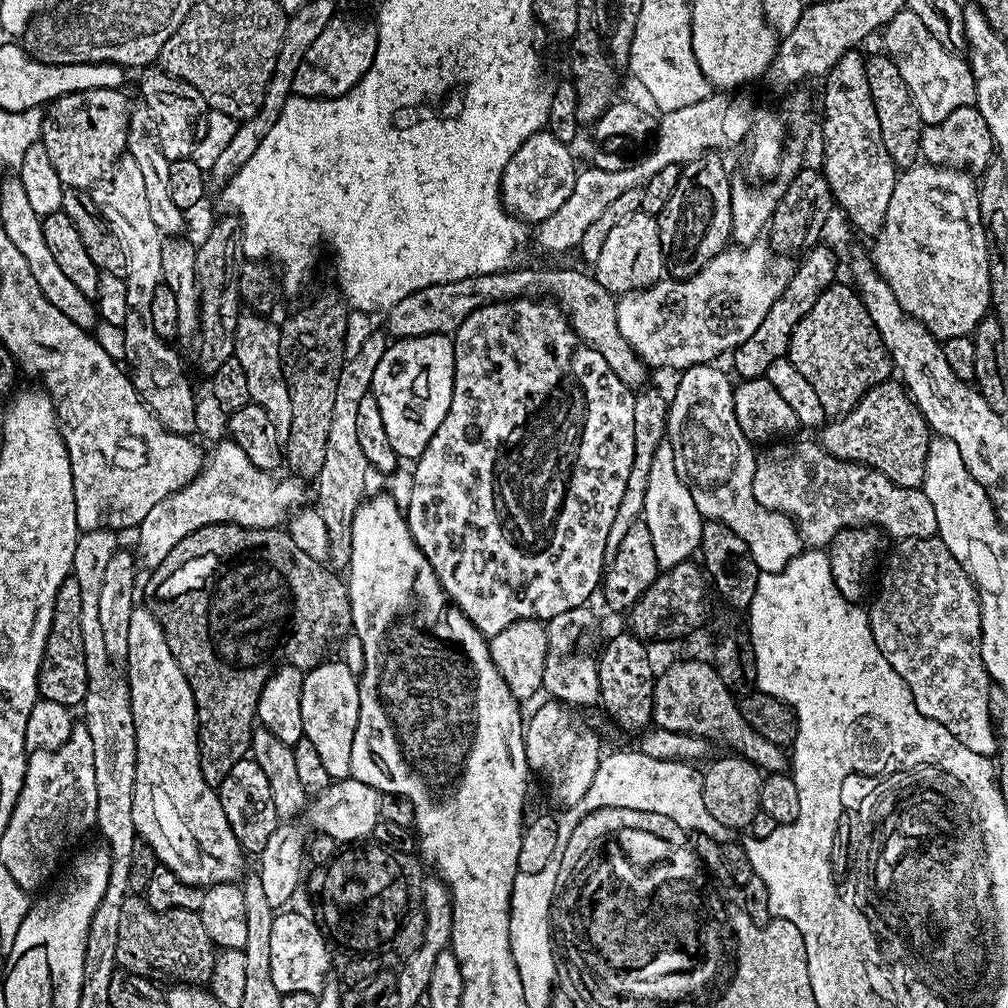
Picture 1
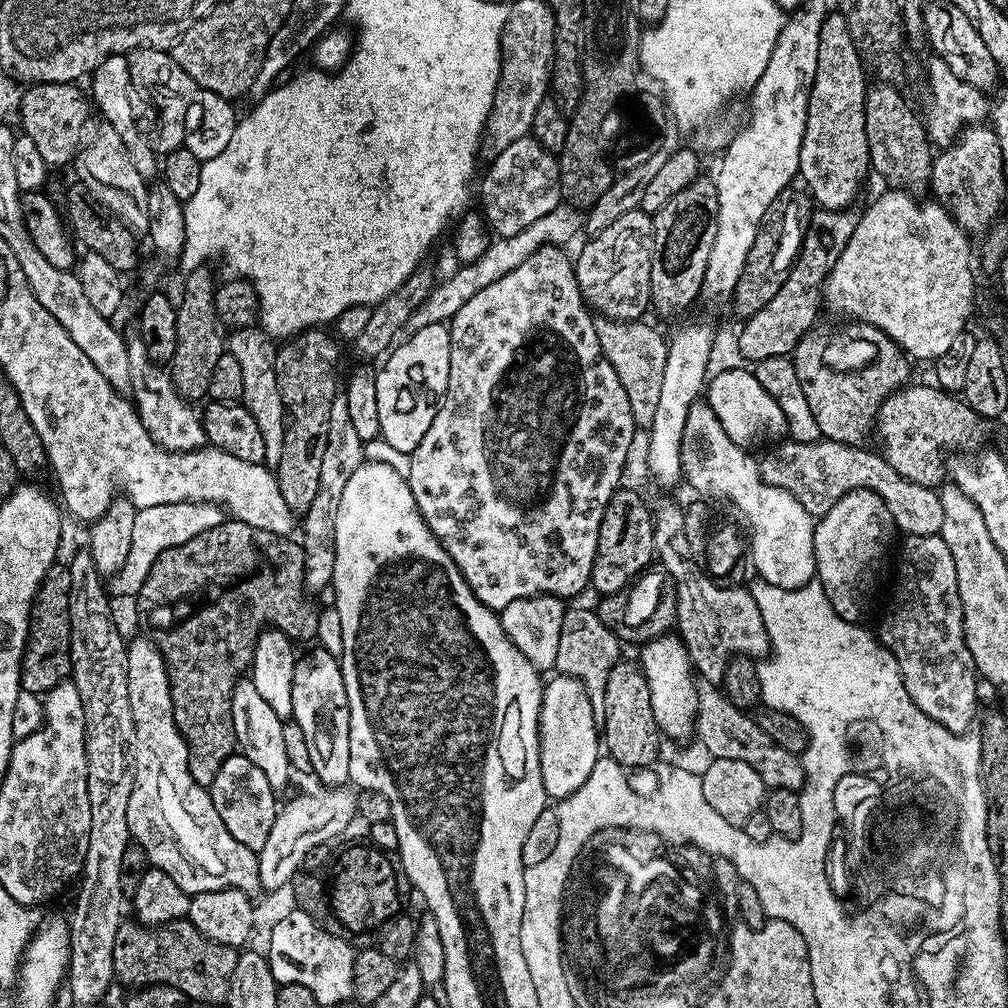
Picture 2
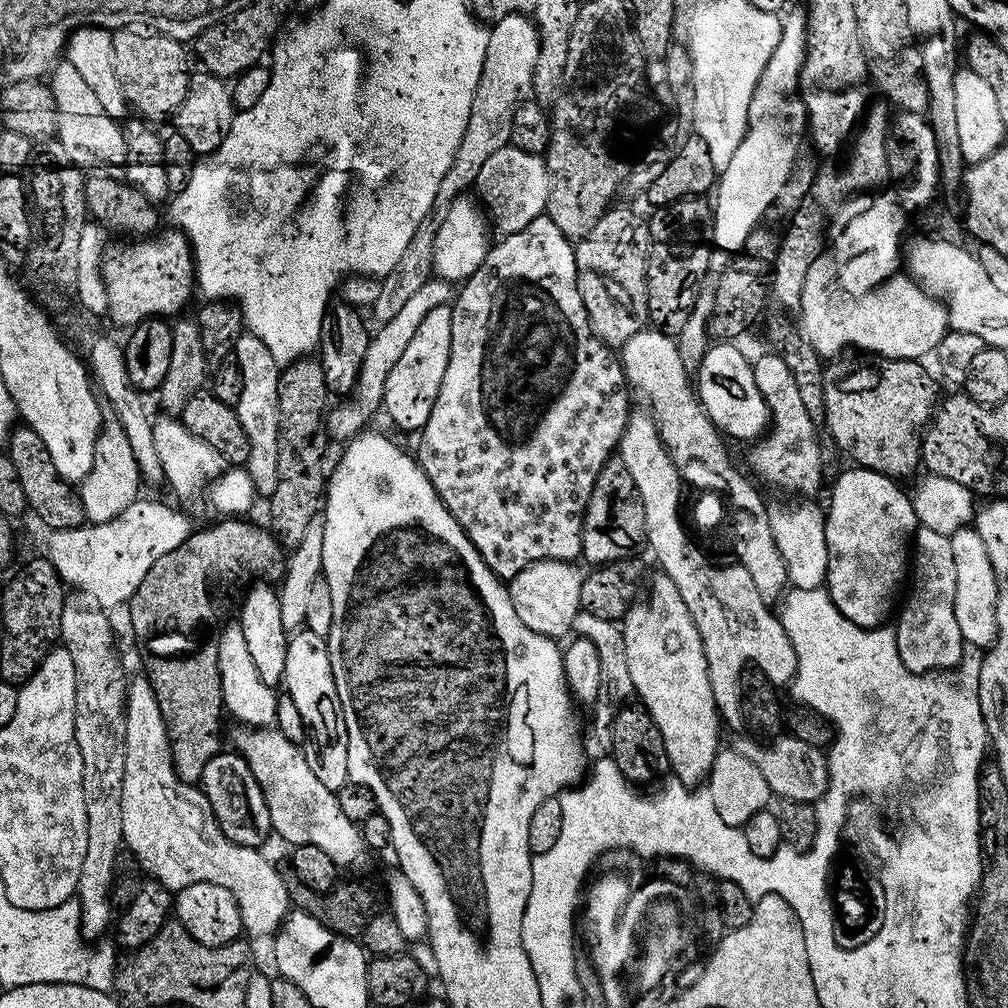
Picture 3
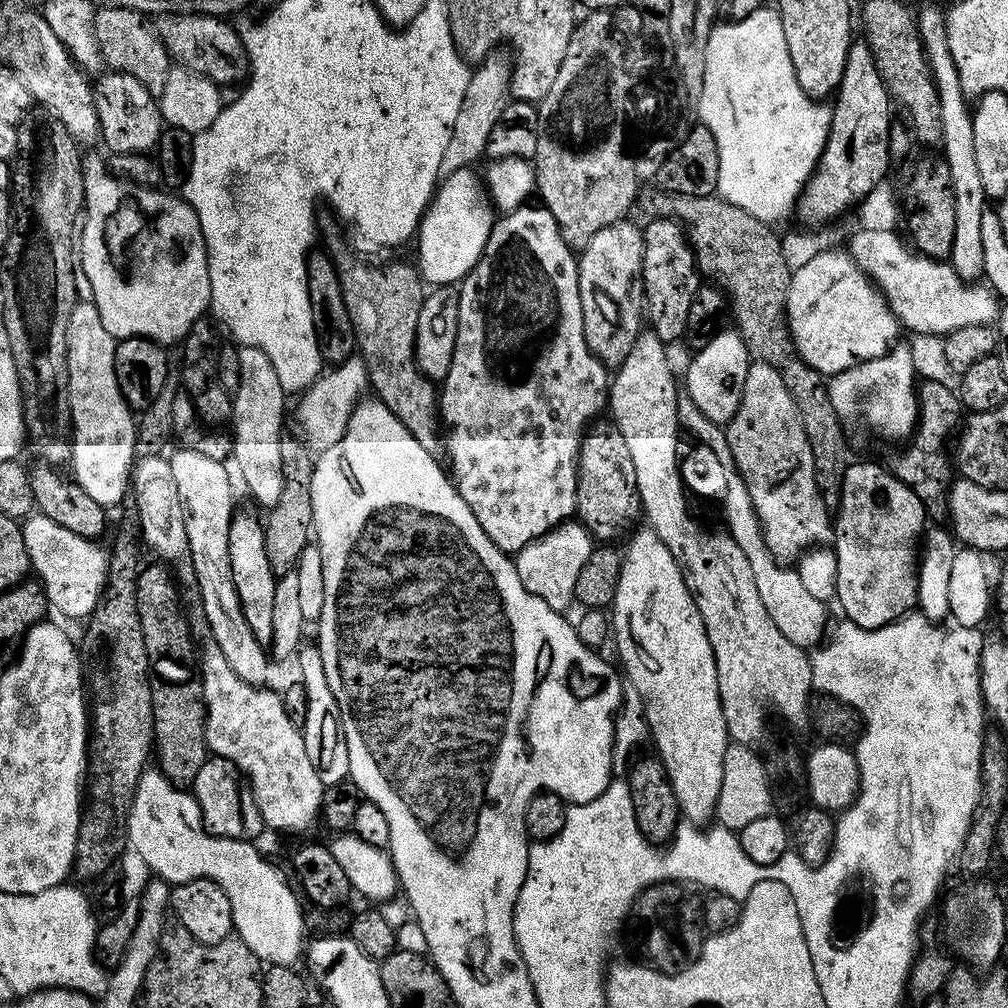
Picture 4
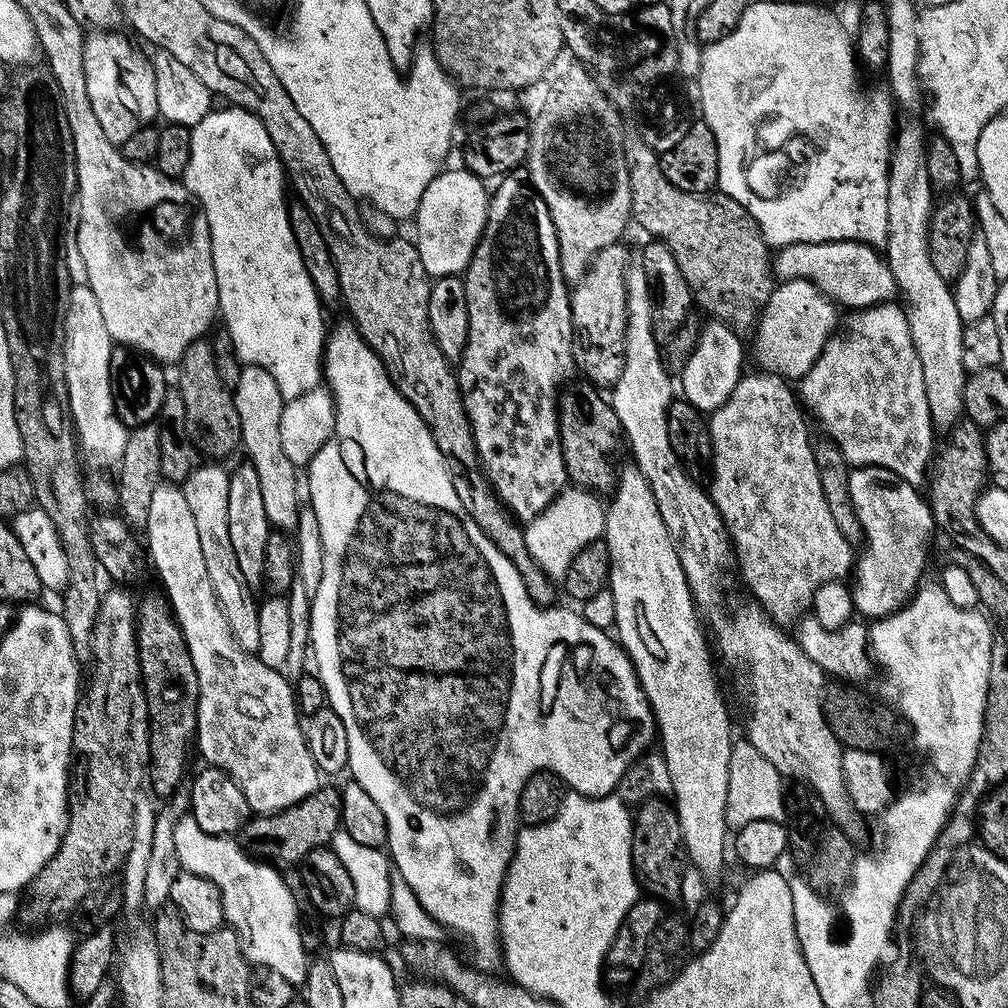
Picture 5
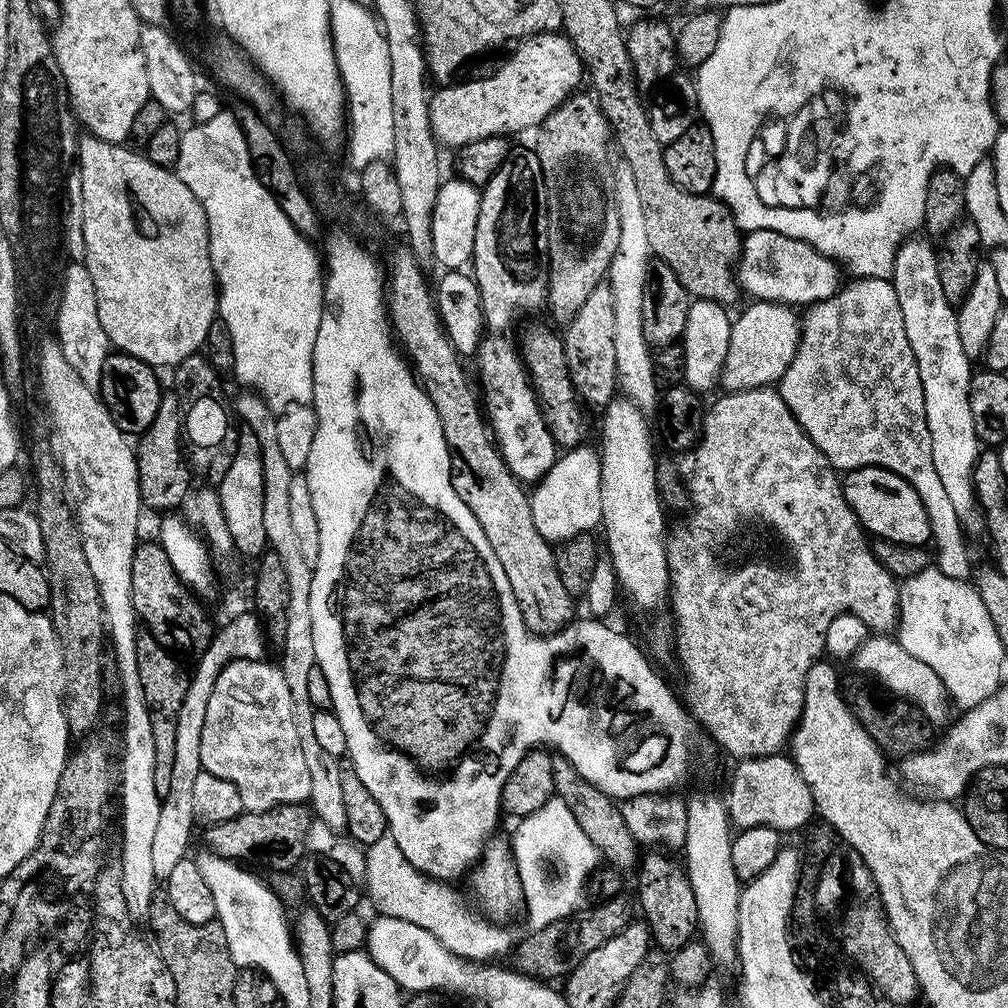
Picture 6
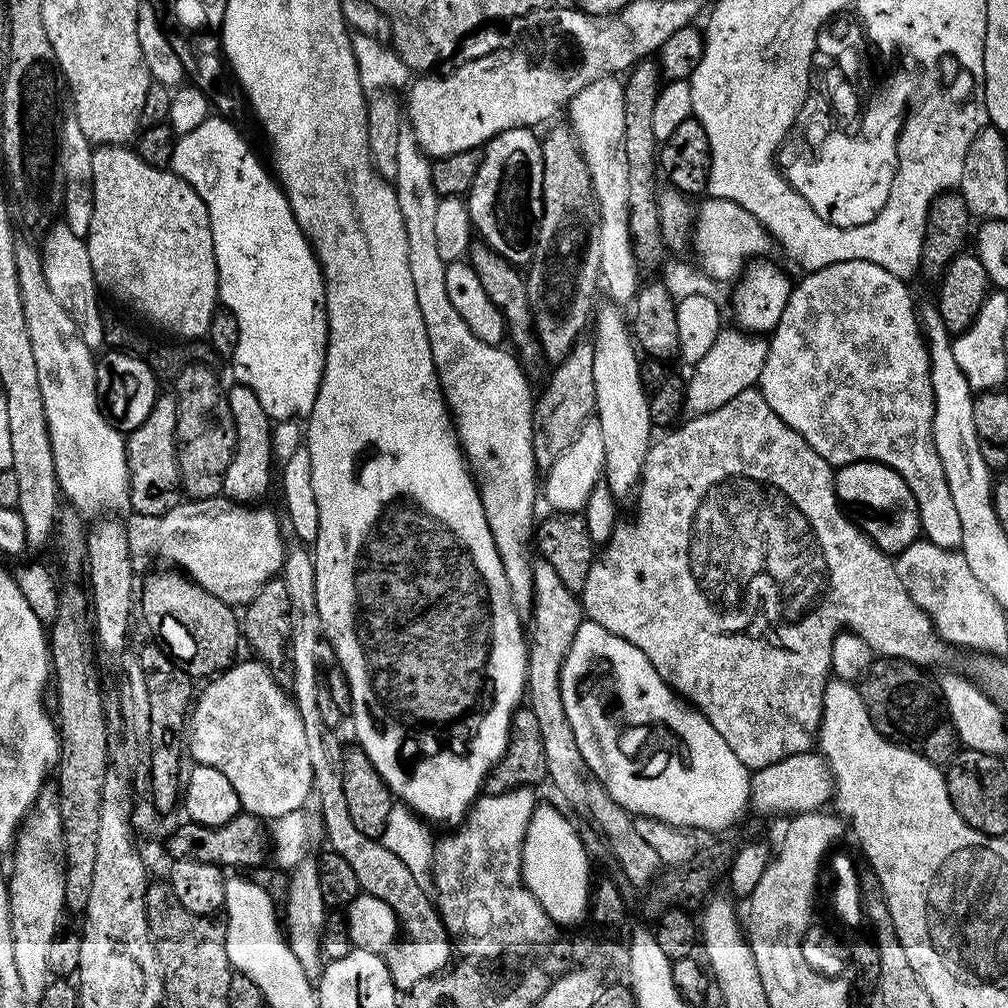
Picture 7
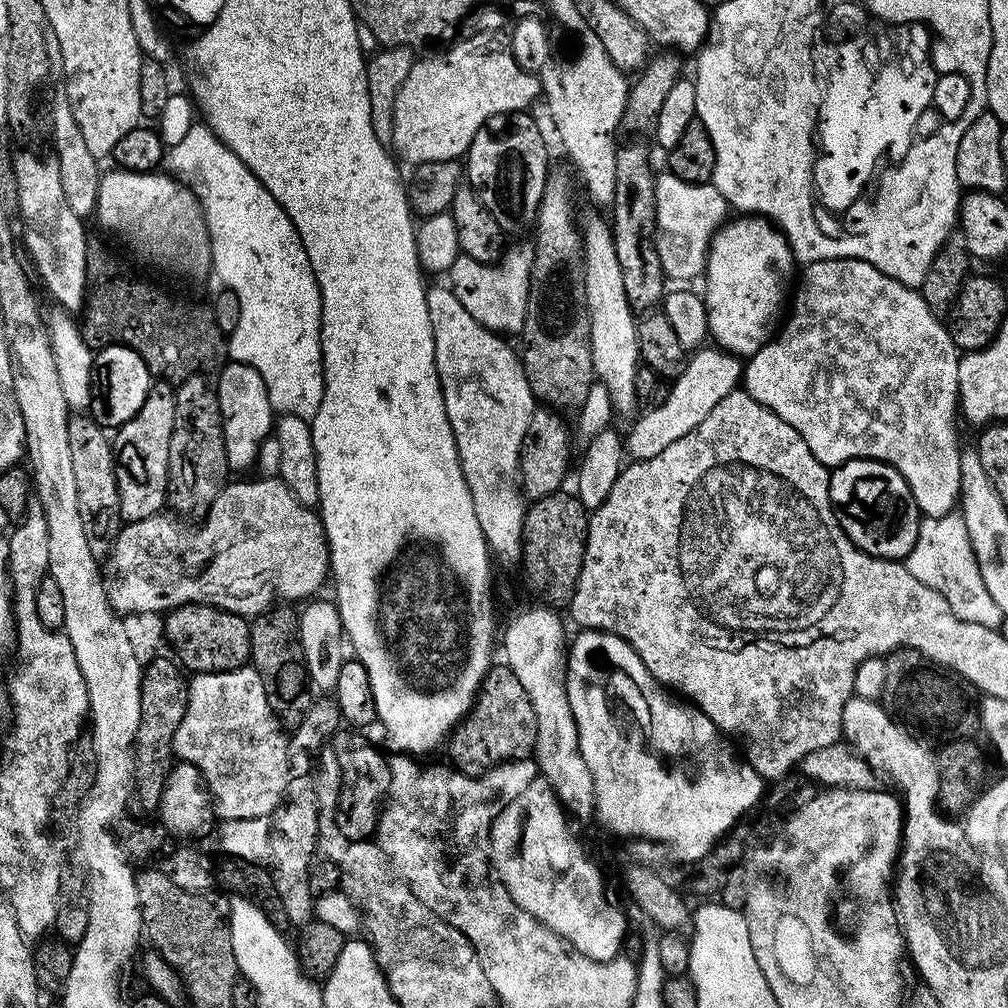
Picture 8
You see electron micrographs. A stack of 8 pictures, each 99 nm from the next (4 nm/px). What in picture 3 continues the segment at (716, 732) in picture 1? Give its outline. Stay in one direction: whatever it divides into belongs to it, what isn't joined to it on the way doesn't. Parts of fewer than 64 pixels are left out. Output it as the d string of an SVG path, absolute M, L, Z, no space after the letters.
M748 734L743 735L736 741L731 741L730 747L742 754L742 758L750 758L750 762L758 766L773 797L781 801L793 800L807 804L823 798L824 791L828 788L828 758L825 749L810 746L810 742L802 742L791 734L781 734L767 742L761 742Z

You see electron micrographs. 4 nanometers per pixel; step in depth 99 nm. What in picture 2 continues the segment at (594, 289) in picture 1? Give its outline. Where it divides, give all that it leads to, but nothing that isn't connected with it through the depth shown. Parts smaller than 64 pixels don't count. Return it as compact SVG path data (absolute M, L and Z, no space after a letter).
M598 316L594 318L594 322L600 353L614 366L615 373L626 390L631 416L637 429L651 429L662 392L662 373L668 357L667 339L664 340L658 331L642 320L627 322Z

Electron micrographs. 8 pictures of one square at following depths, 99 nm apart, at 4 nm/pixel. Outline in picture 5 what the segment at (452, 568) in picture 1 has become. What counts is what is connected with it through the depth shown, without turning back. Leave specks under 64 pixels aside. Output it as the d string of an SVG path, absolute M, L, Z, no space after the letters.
M521 166L506 176L499 177L488 201L488 217L484 232L480 235L478 246L472 255L472 261L468 263L462 279L466 286L466 310L468 311L468 337L464 352L458 361L458 379L460 381L460 393L462 402L466 406L468 421L474 434L476 443L476 453L480 459L480 467L483 468L485 476L488 477L489 484L496 491L504 507L516 517L517 521L527 522L540 515L561 491L569 483L568 471L562 458L562 446L560 445L560 427L558 426L558 414L560 413L558 401L564 384L573 375L577 375L576 359L572 353L572 297L570 295L570 285L562 274L562 266L558 258L558 238L554 230L554 222L550 218L550 210L546 202L533 188L531 180L528 178L527 167Z

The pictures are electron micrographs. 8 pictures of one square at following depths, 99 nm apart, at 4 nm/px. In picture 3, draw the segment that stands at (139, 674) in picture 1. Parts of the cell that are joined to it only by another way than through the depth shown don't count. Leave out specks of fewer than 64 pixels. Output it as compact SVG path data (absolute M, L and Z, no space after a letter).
M140 678L127 685L126 688L126 715L124 718L124 757L126 758L126 770L122 778L122 830L124 831L124 844L140 859L142 867L148 871L147 875L151 879L157 880L159 884L164 885L169 890L179 890L185 888L187 884L194 882L214 882L218 886L226 886L226 890L230 890L230 894L234 894L234 898L240 907L242 914L242 922L244 923L244 932L252 936L266 935L275 933L280 925L284 923L285 916L290 911L290 901L288 899L288 891L284 885L284 876L279 872L270 861L263 855L263 851L255 848L247 848L246 846L238 846L234 842L230 842L226 838L226 834L222 834L222 830L218 826L218 822L214 818L214 814L210 810L210 802L204 797L203 791L199 787L182 782L176 776L176 771L172 765L172 747L168 741L168 727L162 718L162 710L158 710L158 698L154 698L154 690L150 686L150 682L146 678Z

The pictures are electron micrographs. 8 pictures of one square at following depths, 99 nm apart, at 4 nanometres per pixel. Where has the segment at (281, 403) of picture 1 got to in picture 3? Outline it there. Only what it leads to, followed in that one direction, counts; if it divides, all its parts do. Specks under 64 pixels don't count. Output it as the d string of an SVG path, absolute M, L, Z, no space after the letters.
M241 334L234 341L234 358L238 362L238 370L242 370L242 398L238 398L235 410L238 414L238 422L242 422L242 430L246 430L246 438L250 440L250 454L246 471L252 479L257 493L264 498L271 497L274 486L278 486L278 378L282 371L282 365L274 362L270 350L266 350L266 342L262 338L251 334Z

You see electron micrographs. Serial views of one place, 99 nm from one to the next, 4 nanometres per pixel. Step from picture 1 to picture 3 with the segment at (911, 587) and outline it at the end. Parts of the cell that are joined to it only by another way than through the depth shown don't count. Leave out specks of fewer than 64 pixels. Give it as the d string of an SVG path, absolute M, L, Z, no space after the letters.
M917 527L914 537L914 551L910 556L910 580L912 589L908 592L908 601L904 609L895 617L894 631L896 645L902 662L911 672L917 674L936 674L941 670L952 670L965 659L966 645L962 638L962 630L958 630L958 618L954 618L954 586L962 575L961 569L956 569L956 548L952 545L952 536L938 534L938 530Z

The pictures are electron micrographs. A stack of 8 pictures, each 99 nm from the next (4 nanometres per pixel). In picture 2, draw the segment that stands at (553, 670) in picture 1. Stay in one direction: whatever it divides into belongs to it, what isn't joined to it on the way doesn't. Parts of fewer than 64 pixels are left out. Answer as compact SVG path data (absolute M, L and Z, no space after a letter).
M569 607L562 622L560 644L555 660L555 671L561 675L577 676L587 690L591 700L591 710L598 730L605 726L605 690L610 670L621 659L622 642L609 629L593 609Z

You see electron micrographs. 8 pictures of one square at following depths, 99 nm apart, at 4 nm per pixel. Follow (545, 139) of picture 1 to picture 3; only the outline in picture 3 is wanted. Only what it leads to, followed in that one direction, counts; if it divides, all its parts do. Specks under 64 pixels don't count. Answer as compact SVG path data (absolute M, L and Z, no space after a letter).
M509 144L486 158L474 188L481 196L479 199L485 206L495 231L497 228L504 236L517 233L534 218L543 215L548 207L550 180L547 161Z

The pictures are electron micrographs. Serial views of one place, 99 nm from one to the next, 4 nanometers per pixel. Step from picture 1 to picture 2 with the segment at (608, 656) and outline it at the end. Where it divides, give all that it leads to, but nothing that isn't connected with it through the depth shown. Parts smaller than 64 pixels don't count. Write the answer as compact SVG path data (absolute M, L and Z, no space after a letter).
M621 658L610 670L605 690L605 726L602 744L607 755L625 770L648 768L660 752L662 733L654 722L654 706L650 706L650 686L644 669L635 659Z

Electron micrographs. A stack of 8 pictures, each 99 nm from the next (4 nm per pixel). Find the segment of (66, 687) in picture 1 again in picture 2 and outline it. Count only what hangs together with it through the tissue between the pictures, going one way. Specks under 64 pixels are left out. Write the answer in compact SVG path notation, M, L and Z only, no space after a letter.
M57 562L50 566L48 577L40 583L38 599L32 606L32 618L28 621L28 647L20 663L20 686L25 692L47 694L72 674L72 651L70 650L70 570L68 564Z

